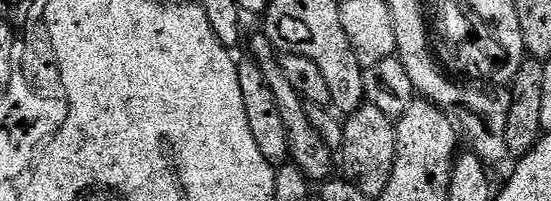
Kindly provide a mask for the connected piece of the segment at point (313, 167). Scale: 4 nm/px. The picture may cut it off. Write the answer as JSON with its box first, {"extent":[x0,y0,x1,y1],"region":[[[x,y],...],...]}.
{"extent":[249,32,336,184],"region":[[[258,32],[258,35],[250,42],[249,57],[253,58],[264,72],[268,80],[268,88],[272,88],[272,96],[276,96],[276,108],[280,108],[280,116],[284,119],[284,132],[288,132],[288,148],[290,149],[289,161],[304,172],[304,176],[311,184],[321,184],[331,177],[330,174],[336,170],[336,162],[330,159],[330,146],[326,143],[326,138],[314,127],[314,122],[310,119],[307,103],[292,88],[291,81],[287,79],[281,70],[281,64],[276,57],[273,44],[265,33]]]}

